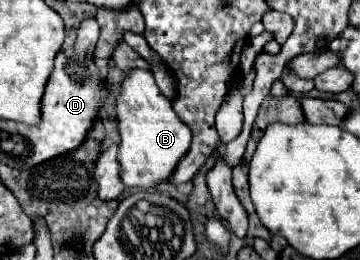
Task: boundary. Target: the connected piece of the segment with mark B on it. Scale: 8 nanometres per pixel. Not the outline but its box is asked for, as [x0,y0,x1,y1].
[115,68,191,188]

